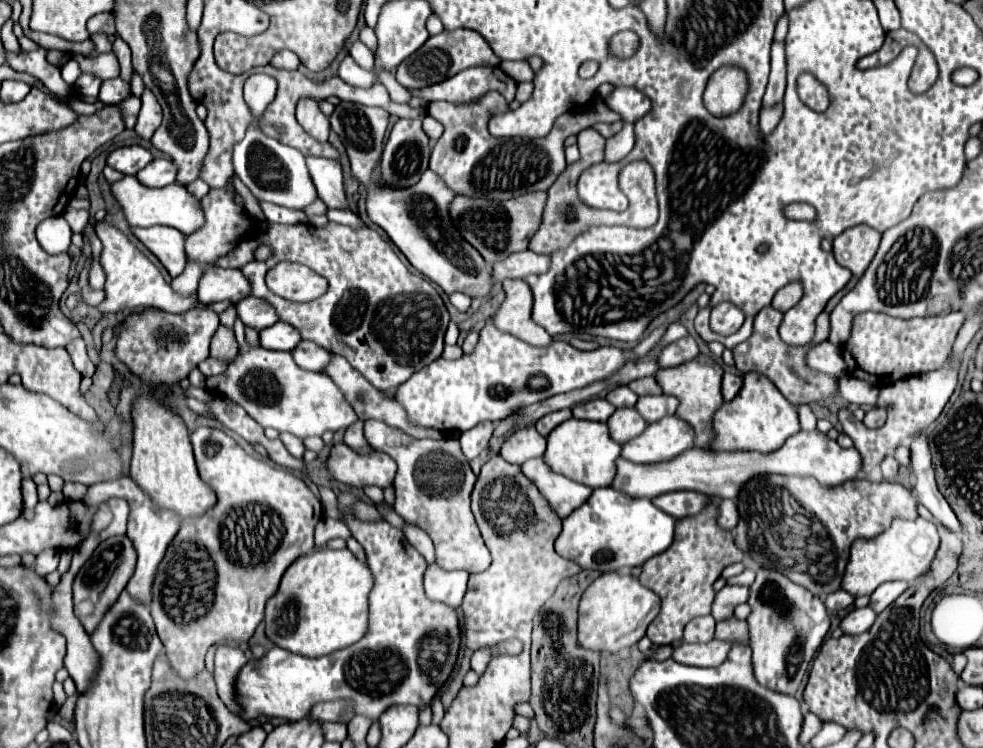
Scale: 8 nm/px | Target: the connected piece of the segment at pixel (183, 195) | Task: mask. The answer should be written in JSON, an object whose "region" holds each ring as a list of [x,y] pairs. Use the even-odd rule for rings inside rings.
{"region":[[[124,176],[122,180],[112,184],[112,192],[114,192],[116,200],[120,202],[130,226],[148,228],[148,226],[162,224],[162,226],[176,228],[188,236],[188,234],[194,234],[196,230],[200,230],[206,222],[200,200],[194,198],[182,184],[170,184],[164,188],[148,188],[148,186],[140,184],[134,176]]]}

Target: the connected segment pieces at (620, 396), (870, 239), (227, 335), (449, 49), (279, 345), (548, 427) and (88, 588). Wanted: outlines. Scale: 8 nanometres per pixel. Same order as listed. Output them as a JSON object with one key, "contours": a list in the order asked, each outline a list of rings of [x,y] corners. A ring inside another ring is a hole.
{"contours":[[[[616,386],[614,390],[608,392],[606,400],[612,402],[616,408],[624,408],[624,406],[634,406],[638,402],[638,394],[634,394],[628,386]]],[[[854,226],[834,238],[834,256],[854,276],[862,276],[872,262],[882,234],[870,226]]],[[[218,326],[216,334],[212,336],[212,344],[210,344],[210,356],[218,358],[218,360],[232,360],[238,354],[238,342],[234,336],[232,328],[226,326]]],[[[444,30],[442,34],[430,36],[424,46],[414,52],[408,60],[404,60],[404,64],[400,64],[398,72],[396,72],[396,80],[410,90],[422,90],[426,86],[438,84],[442,80],[448,80],[452,76],[456,76],[458,72],[472,68],[472,66],[498,66],[500,58],[492,52],[492,48],[488,46],[488,42],[474,30]]],[[[278,322],[272,328],[264,328],[260,332],[260,344],[266,350],[284,350],[292,352],[302,342],[302,336],[296,328],[286,322]]],[[[570,410],[552,412],[552,414],[548,414],[548,416],[544,416],[544,418],[540,418],[540,420],[536,422],[536,430],[546,438],[558,424],[562,424],[562,422],[566,422],[566,420],[570,420],[570,418],[572,418],[572,412],[570,412]]],[[[112,536],[98,544],[88,562],[78,570],[72,590],[74,590],[74,614],[88,634],[96,630],[96,624],[102,622],[106,612],[116,604],[120,592],[126,588],[136,566],[136,550],[128,536]]]]}

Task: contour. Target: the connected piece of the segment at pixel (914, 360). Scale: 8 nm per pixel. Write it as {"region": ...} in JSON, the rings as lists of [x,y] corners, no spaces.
{"region":[[[860,312],[854,316],[850,338],[842,344],[842,358],[848,366],[848,376],[864,380],[872,386],[888,386],[908,376],[936,370],[950,354],[964,318],[964,312],[910,320],[892,318],[882,312]]]}

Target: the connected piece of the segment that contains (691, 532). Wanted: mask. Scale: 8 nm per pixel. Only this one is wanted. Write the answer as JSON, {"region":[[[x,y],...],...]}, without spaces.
{"region":[[[718,506],[712,508],[712,512],[704,512],[704,516],[692,516],[692,520],[678,520],[672,546],[664,554],[658,554],[644,564],[640,582],[646,588],[652,588],[662,600],[660,616],[648,626],[646,632],[652,644],[668,646],[680,642],[682,632],[690,620],[698,616],[708,616],[712,612],[716,596],[712,588],[714,580],[728,564],[742,560],[740,550],[732,544],[732,534],[720,532],[720,528],[716,528],[716,516]]]}

